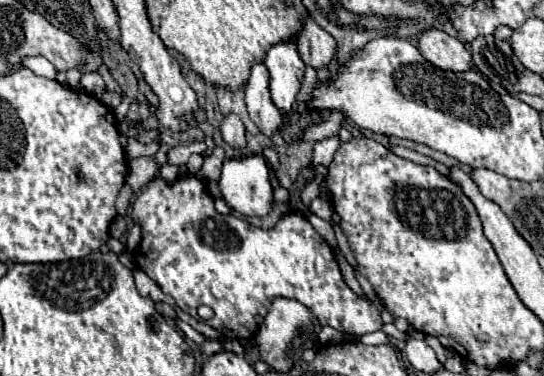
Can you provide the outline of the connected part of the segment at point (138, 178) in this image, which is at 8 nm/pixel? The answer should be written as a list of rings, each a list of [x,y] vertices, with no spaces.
[[[139,157],[139,159],[129,161],[127,185],[131,187],[131,191],[137,193],[141,187],[145,187],[153,179],[157,169],[159,167],[155,165],[155,159],[151,159],[151,157]]]

